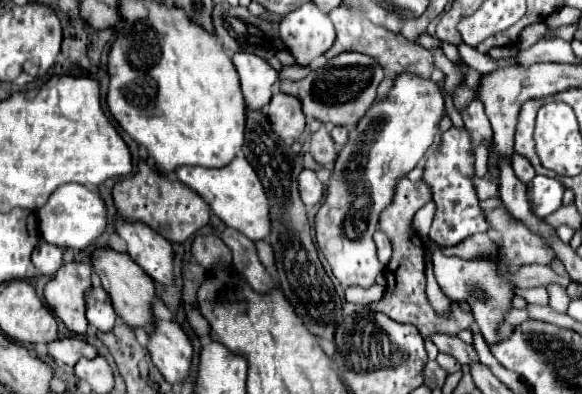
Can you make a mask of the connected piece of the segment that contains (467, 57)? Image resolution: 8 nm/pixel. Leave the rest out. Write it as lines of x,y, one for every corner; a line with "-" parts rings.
460,43
460,45
458,45
458,53
460,53
460,59
462,59
468,67
472,67
472,69
476,69
476,71
480,71
480,73
492,73
494,69
508,67
508,65
516,65
515,56
510,57
510,59
492,59
490,55
480,53
480,51
476,51
474,47
470,47
470,45
466,45
466,43

